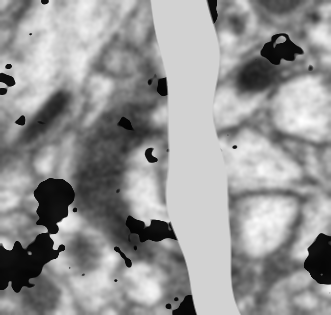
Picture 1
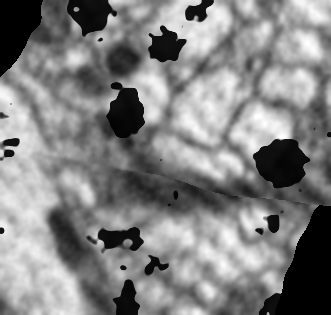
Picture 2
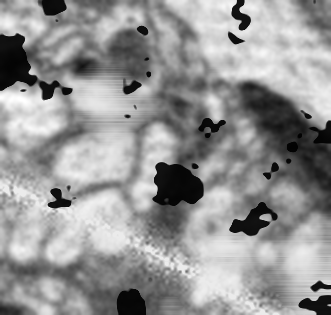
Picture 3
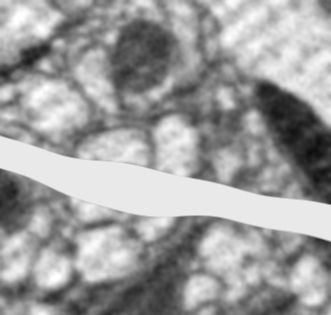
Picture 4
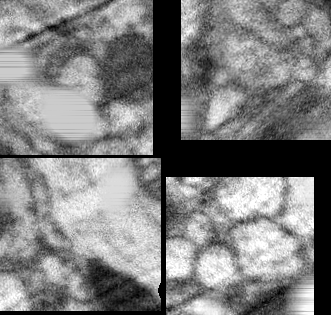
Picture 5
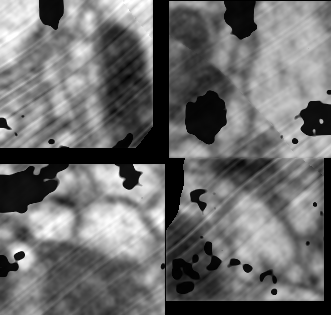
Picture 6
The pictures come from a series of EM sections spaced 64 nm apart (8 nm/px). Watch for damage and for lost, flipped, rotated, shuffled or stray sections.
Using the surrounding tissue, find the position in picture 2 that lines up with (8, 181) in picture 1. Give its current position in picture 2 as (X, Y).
(97, 270)

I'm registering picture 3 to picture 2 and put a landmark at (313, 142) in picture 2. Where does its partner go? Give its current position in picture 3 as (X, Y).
(95, 278)

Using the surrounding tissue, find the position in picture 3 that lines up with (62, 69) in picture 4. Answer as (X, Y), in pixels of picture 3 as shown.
(47, 73)

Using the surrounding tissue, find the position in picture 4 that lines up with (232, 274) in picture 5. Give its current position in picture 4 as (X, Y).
(72, 279)

